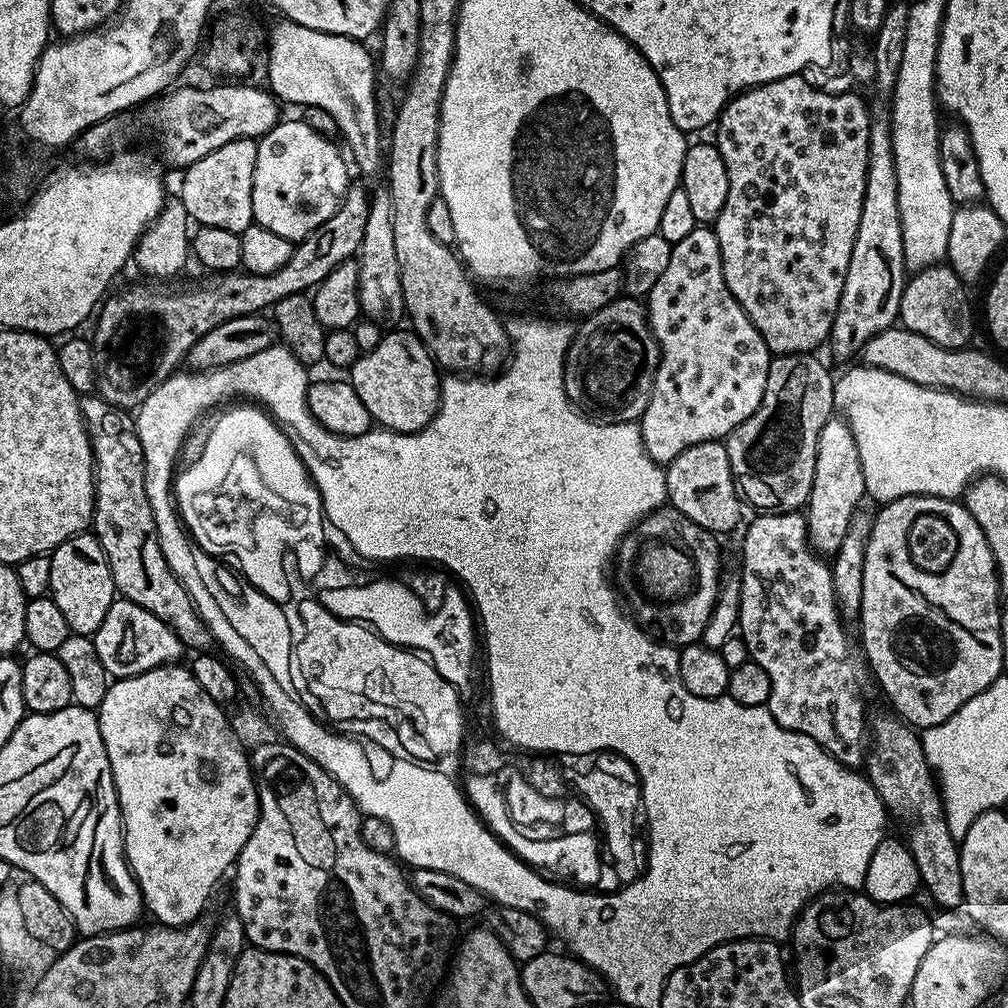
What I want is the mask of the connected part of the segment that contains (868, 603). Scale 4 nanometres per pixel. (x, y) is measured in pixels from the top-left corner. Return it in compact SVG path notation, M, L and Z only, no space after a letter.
M900 496L897 500L887 501L884 509L876 512L876 521L870 530L870 538L866 542L866 566L862 566L862 606L858 617L860 624L860 640L864 643L862 656L870 669L871 675L880 683L882 691L888 695L888 700L893 704L895 715L907 722L913 729L927 730L946 722L950 714L954 714L974 694L982 694L986 686L990 686L1005 671L1004 656L1006 650L1002 646L1000 633L1000 581L996 564L992 560L992 551L986 542L986 534L974 522L967 508L959 499L947 496Z

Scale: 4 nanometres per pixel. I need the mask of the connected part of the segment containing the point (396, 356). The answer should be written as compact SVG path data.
M400 330L384 334L377 346L352 363L350 383L358 398L362 398L362 406L370 410L373 421L381 429L417 432L436 417L442 376L419 336L408 330L396 331Z

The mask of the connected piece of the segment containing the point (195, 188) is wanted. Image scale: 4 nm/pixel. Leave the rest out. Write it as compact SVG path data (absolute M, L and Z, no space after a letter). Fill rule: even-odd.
M244 139L228 142L220 146L218 150L208 154L204 158L194 162L188 168L183 169L184 181L180 184L178 199L183 202L189 217L197 225L218 226L222 230L231 232L245 232L254 223L252 219L252 191L254 190L254 166L256 165L255 139Z

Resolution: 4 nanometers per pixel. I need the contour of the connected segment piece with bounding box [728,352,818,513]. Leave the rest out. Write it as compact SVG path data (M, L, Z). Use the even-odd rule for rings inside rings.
M781 352L769 359L770 378L766 378L766 384L774 386L774 382L782 380L786 380L786 384L778 392L776 404L754 440L750 444L740 444L736 452L728 452L732 477L736 479L741 497L747 503L749 500L761 513L803 509L811 494L818 440L812 440L812 444L804 440L804 396L808 396L808 380L812 380L812 364L808 364L812 355L811 352ZM784 368L790 370L790 376L796 378L796 384L794 380L788 380L788 372L784 372Z

